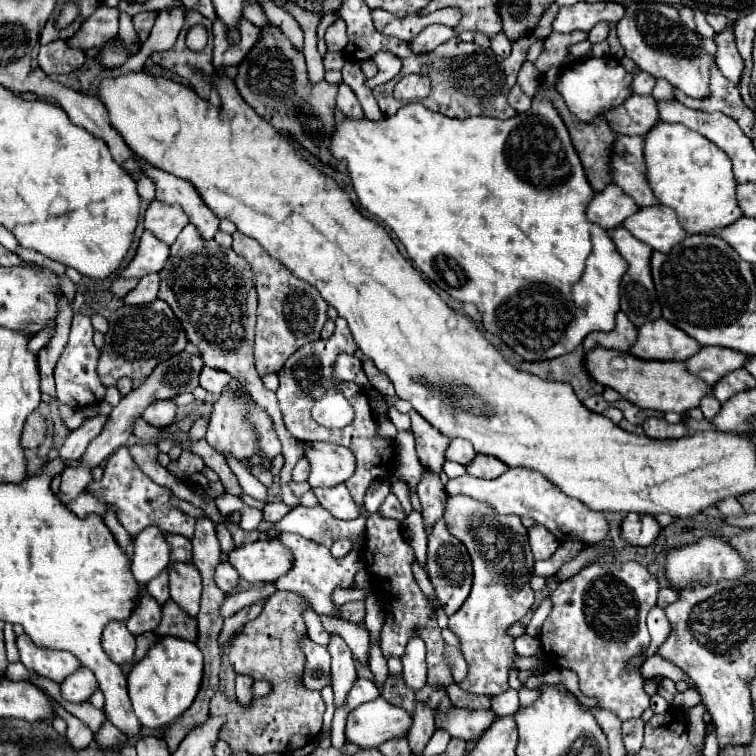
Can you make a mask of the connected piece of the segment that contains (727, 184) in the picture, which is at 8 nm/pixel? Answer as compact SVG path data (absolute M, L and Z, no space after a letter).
M659 120L657 128L643 136L643 154L645 178L655 198L675 210L687 234L705 234L707 230L723 228L741 216L735 198L737 182L731 172L731 160L721 148L705 140L705 136L683 124Z

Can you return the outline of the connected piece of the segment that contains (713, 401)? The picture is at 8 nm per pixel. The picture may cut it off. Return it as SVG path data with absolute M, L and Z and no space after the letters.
M713 394L703 396L703 400L701 400L701 410L703 410L703 416L705 416L707 420L711 420L711 418L719 412L719 408L721 408L721 402L717 402L717 398L715 398Z

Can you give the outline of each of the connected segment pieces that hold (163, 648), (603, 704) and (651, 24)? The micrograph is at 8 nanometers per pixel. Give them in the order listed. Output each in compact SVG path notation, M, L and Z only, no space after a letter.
M163 636L145 656L139 660L127 676L127 690L133 702L133 710L139 722L147 728L167 726L179 718L195 700L203 676L203 654L199 648L183 638Z
M639 562L589 564L573 578L559 582L557 590L551 594L553 610L543 622L543 628L539 634L545 654L553 658L559 668L573 670L579 676L581 694L587 698L595 698L597 708L605 708L613 712L615 716L619 716L621 722L639 718L649 708L649 696L643 690L643 678L639 676L639 672L625 674L623 664L627 658L645 652L651 642L645 618L649 608L657 602L657 590L659 590L659 582Z
M659 2L627 4L625 16L617 22L617 36L625 48L625 56L641 70L655 78L669 80L691 98L705 98L709 94L709 66L713 60L699 48L695 34L681 24L673 6Z

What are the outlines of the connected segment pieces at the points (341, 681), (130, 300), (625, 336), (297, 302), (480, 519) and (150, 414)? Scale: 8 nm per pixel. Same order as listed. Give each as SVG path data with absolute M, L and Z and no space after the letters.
M331 636L327 650L333 656L331 686L335 692L335 708L341 708L347 704L347 694L349 694L353 682L357 680L355 666L353 666L353 654L349 652L349 646L339 636Z
M149 274L139 280L139 284L123 298L123 302L125 304L149 304L157 298L157 290L159 290L159 276Z
M617 312L615 318L617 318L617 324L611 332L591 332L583 340L583 348L591 350L595 346L603 346L603 348L615 348L615 350L627 352L627 348L637 338L637 328L631 324L631 320L623 312Z
M235 232L233 234L233 250L241 254L253 270L253 280L257 288L257 326L255 326L255 366L259 374L277 372L285 360L299 350L303 344L319 338L319 332L327 320L327 302L319 296L319 292L291 276L281 262L271 258L257 240Z
M449 496L443 518L449 532L467 546L473 560L473 590L465 604L449 616L449 628L457 634L469 664L469 674L461 688L473 694L495 696L509 688L507 672L515 668L513 638L505 634L505 628L519 622L533 606L533 590L529 586L533 556L527 544L527 528L519 516L489 514L485 504L469 496Z
M157 400L157 402L149 404L149 408L145 408L145 412L143 412L143 420L157 428L169 426L173 422L173 418L175 418L175 404L171 400Z

